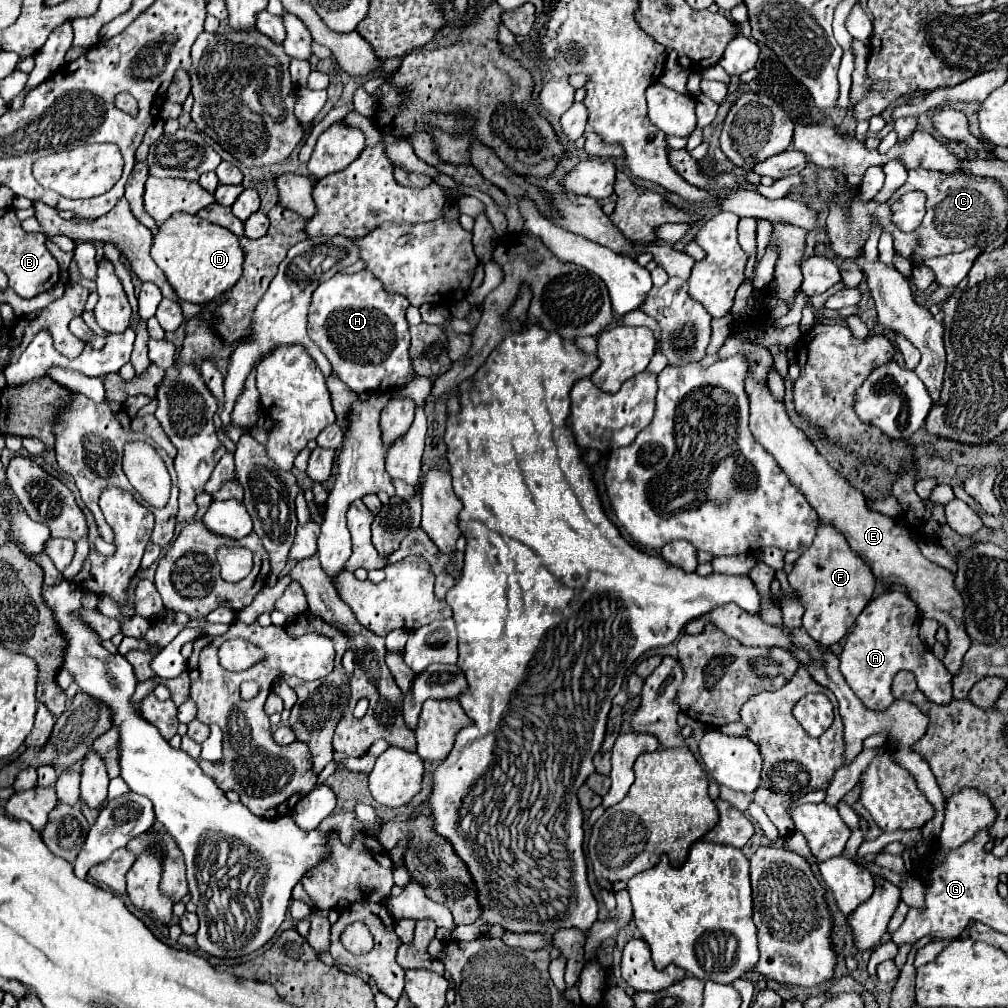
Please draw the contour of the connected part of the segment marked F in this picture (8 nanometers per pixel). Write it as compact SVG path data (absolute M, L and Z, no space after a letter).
M833 526L817 528L813 544L795 560L787 578L805 608L803 628L825 648L837 644L849 632L857 614L869 604L875 590L875 576L871 568L847 546L845 538Z

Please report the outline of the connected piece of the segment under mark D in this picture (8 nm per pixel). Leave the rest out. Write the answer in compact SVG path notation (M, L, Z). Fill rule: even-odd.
M175 214L167 222L159 224L159 230L153 236L151 258L163 270L177 298L193 304L211 302L233 288L243 270L243 250L237 236L227 228L189 214Z

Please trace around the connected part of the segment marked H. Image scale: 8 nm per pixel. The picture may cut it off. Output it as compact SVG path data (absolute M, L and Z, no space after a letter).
M369 270L357 274L337 272L323 282L311 298L307 334L329 358L335 376L353 392L393 392L417 378L409 354L407 308L409 300L401 294L387 294L381 280Z

